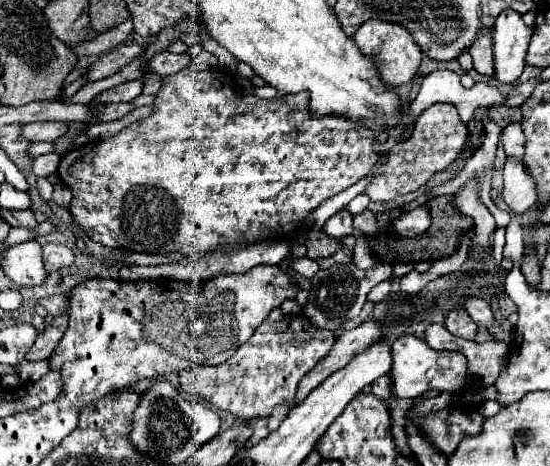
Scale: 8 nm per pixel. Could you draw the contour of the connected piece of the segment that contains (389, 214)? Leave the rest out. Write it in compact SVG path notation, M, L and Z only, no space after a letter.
M437 196L437 198L429 200L429 214L431 214L431 226L415 238L401 238L393 232L395 218L403 216L401 210L395 208L395 210L375 214L377 224L379 224L379 232L367 238L367 248L371 250L375 262L385 260L385 264L395 266L395 264L417 264L417 262L423 262L423 260L427 260L427 262L441 260L445 256L451 256L457 250L461 238L473 228L473 218L457 212L457 208L455 208L455 204L449 196Z

